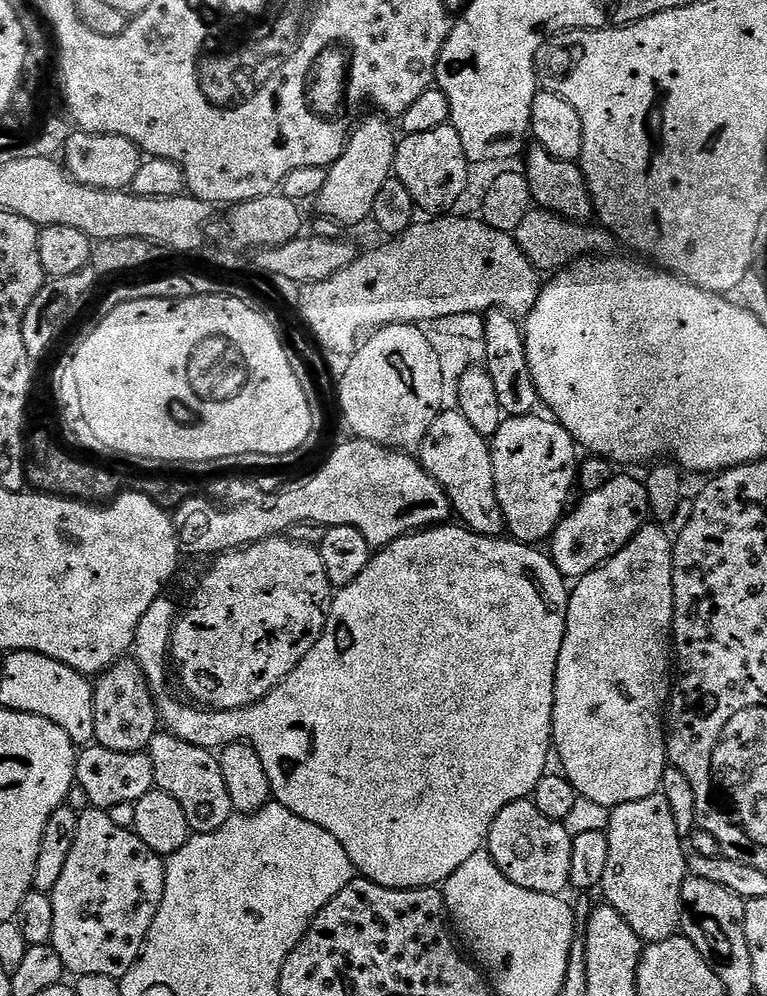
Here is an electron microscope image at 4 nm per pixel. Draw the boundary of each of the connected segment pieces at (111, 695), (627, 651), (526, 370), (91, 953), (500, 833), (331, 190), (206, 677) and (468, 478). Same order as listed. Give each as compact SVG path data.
M125 658L101 672L94 685L95 743L106 750L145 751L158 731L156 698L146 682L146 674L142 674L135 660Z
M656 522L645 523L634 534L630 543L614 558L610 558L590 574L575 581L568 597L566 614L566 634L562 638L562 654L558 654L558 670L554 686L554 710L552 711L552 746L554 756L560 759L559 771L574 786L577 797L584 797L590 802L608 809L617 808L626 802L638 802L638 798L650 798L660 792L660 783L664 769L669 767L668 746L666 743L666 705L670 699L670 689L674 684L674 652L670 645L672 639L672 619L674 618L674 578L672 577L673 537L667 536Z
M494 308L484 316L486 356L483 367L494 382L495 393L498 394L498 405L505 417L530 416L537 411L538 397L534 378L530 374L530 366L526 362L526 346L522 324L517 317L500 308Z
M91 806L85 807L85 812L81 811L78 815L78 834L74 834L74 846L70 849L70 858L66 858L66 870L62 870L62 878L58 878L58 886L54 886L52 891L52 905L54 906L54 934L52 935L52 948L58 950L58 958L62 958L65 973L73 977L85 976L86 974L106 974L106 978L120 980L130 971L140 958L140 951L144 949L144 940L148 937L150 926L158 914L158 906L164 897L164 870L165 861L142 838L138 838L131 827L119 824L115 820L115 815L107 811Z
M531 799L519 800L506 806L506 810L494 818L486 850L492 855L498 870L502 870L514 886L522 886L538 894L560 896L563 888L569 887L572 838L561 821L546 818L546 814L534 807Z
M372 115L376 116L361 124L359 121L353 127L344 152L328 168L328 181L326 186L322 186L322 194L314 204L319 215L327 216L343 226L367 221L371 217L378 190L382 190L382 186L386 186L386 182L394 176L398 136L392 133L388 125L391 123L383 115Z
M283 535L269 536L267 540L260 540L256 544L248 545L247 548L237 548L217 555L212 562L212 569L201 578L200 585L196 588L196 601L185 612L183 609L177 615L176 625L172 631L170 660L174 665L175 675L176 672L180 675L185 690L197 700L193 700L197 705L207 706L212 710L248 708L251 704L256 704L262 698L266 698L266 694L270 694L270 690L277 688L295 670L298 662L302 662L302 658L306 658L306 654L310 654L310 650L324 632L324 627L328 621L328 611L332 608L334 589L330 578L326 578L326 566L322 566L320 549L302 546L298 542L290 542Z
M441 411L438 418L434 418L434 426L426 430L426 438L422 438L418 449L418 459L420 465L442 486L442 490L448 496L452 504L452 511L458 517L459 523L463 527L470 528L479 536L503 537L506 529L504 527L504 515L498 506L498 494L494 486L494 466L492 465L492 450L489 441L484 436L470 426L463 414L457 411Z

